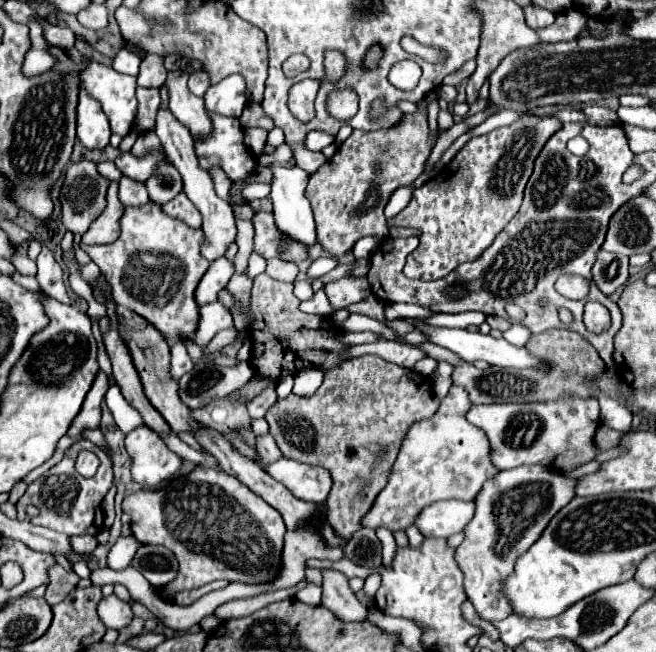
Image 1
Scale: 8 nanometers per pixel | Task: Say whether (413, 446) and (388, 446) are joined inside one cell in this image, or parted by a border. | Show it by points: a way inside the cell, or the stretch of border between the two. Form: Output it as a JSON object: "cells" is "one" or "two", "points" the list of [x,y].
{"cells":"two","points":[[385,486],[393,464],[396,462],[400,452],[401,444],[403,444],[405,436],[412,428],[412,425],[418,421],[429,419],[435,413]]}

